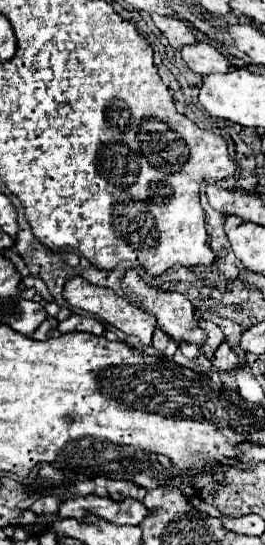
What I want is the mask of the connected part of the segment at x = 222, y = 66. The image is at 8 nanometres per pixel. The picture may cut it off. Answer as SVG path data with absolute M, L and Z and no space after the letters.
M196 42L190 46L184 46L180 50L184 62L202 76L208 74L218 74L218 72L226 72L230 68L230 62L226 60L226 56L222 56L212 44L206 42Z

